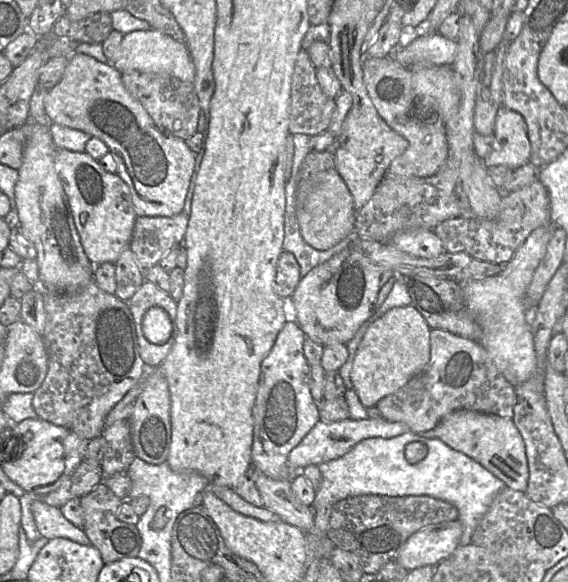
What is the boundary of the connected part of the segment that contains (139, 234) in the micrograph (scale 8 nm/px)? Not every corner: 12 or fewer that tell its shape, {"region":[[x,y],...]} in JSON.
{"region":[[189,215],[139,216],[130,248],[143,271],[183,245]]}

